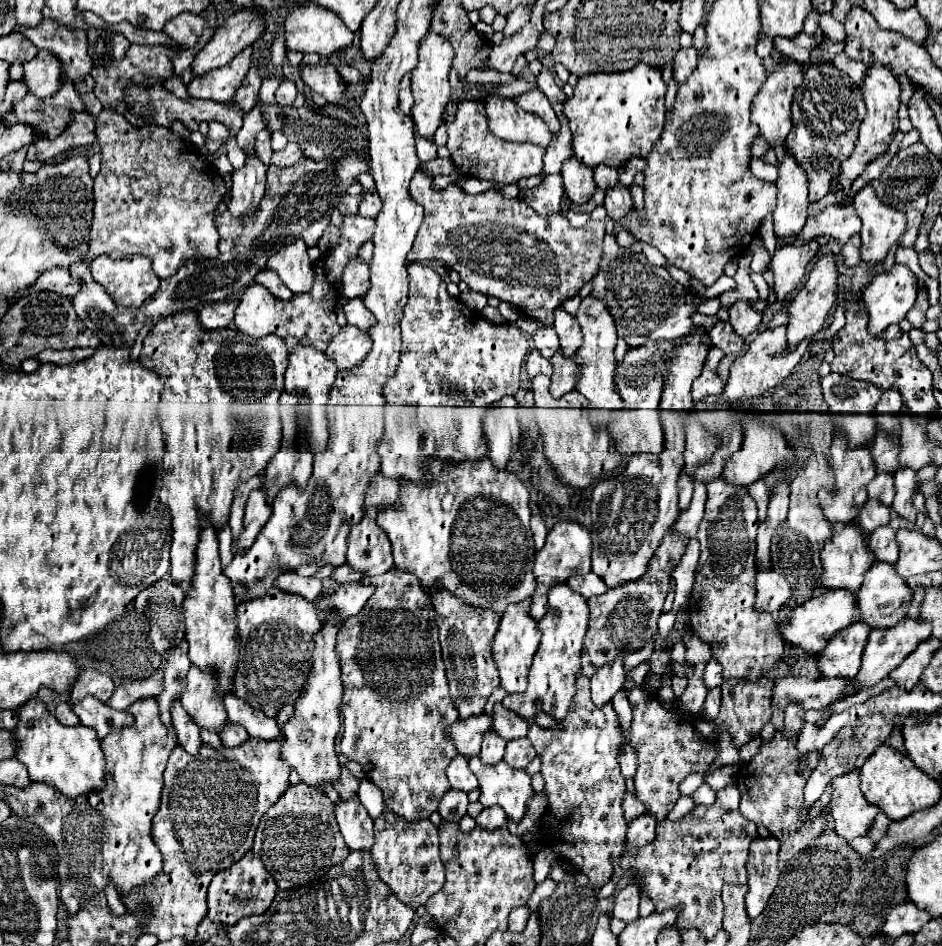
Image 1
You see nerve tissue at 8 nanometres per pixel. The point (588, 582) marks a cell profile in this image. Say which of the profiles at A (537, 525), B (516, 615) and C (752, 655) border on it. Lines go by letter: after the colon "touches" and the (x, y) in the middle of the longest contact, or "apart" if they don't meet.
A: apart
B: apart
C: apart

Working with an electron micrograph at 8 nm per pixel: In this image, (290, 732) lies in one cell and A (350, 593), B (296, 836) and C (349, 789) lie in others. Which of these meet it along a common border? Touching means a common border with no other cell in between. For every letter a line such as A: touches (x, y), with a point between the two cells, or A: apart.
A: touches (333, 611)
B: touches (310, 785)
C: touches (338, 777)

